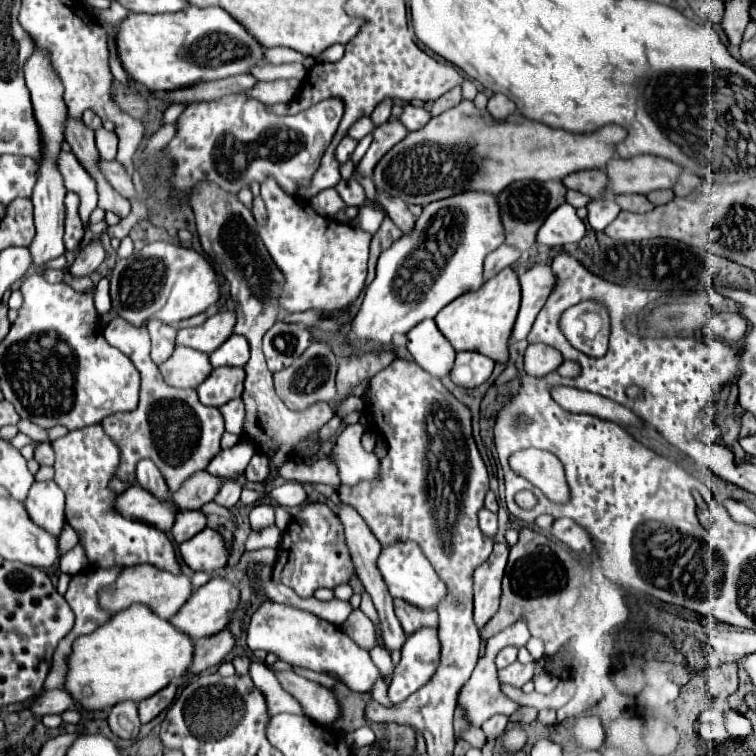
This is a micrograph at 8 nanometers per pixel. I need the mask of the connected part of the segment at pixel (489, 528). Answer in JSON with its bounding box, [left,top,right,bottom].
[478,508,498,538]

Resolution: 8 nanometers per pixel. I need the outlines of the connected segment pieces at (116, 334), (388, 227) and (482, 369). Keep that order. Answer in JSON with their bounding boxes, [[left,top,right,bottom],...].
[[102,318,224,492],[368,218,402,284],[450,352,494,388]]

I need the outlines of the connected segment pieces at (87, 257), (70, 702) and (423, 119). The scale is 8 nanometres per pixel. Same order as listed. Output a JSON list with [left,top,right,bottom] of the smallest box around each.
[[68,242,104,278],[30,690,74,716],[400,104,430,130]]

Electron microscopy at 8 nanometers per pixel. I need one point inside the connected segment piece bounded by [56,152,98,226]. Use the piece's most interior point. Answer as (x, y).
(76, 180)

